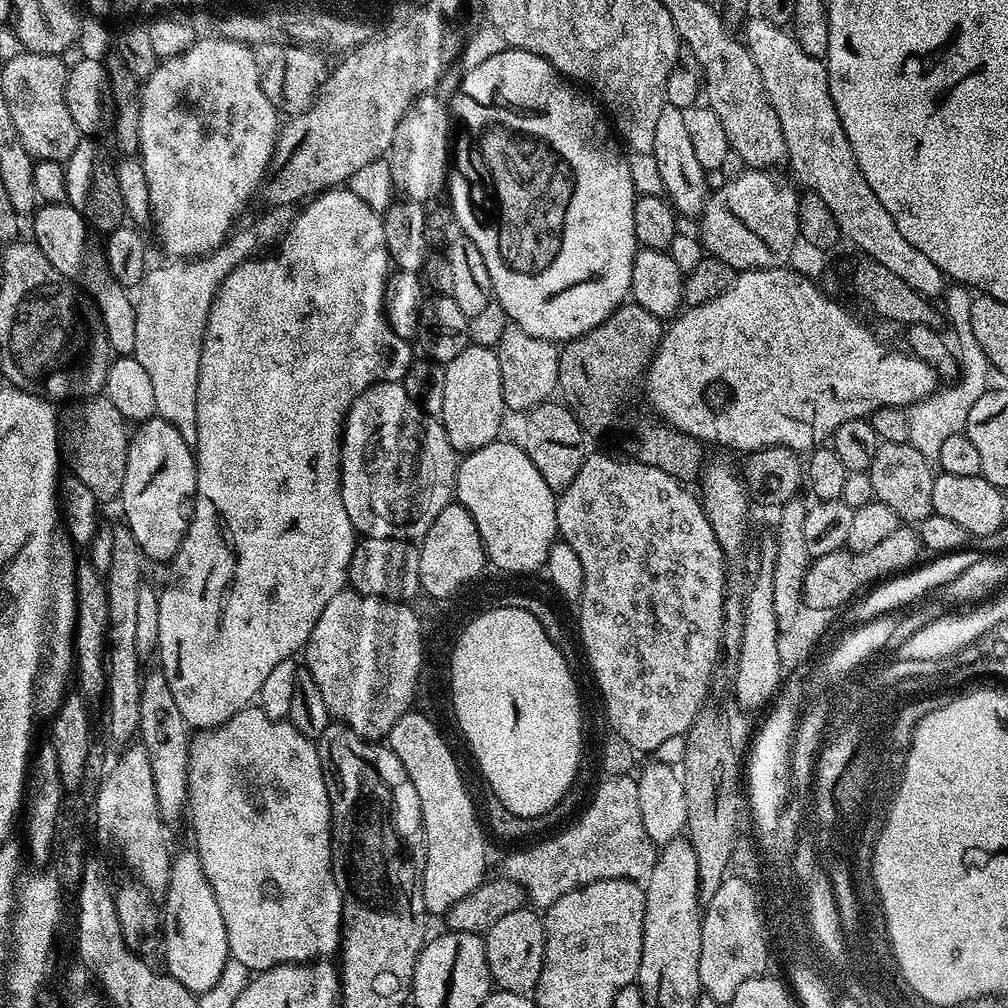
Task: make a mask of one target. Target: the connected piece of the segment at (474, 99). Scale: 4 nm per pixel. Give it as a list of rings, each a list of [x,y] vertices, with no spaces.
[[[505,47],[504,51],[494,54],[494,58],[486,58],[486,62],[471,65],[465,72],[468,73],[461,78],[456,97],[450,101],[450,116],[456,127],[450,144],[450,167],[447,169],[446,183],[446,195],[452,199],[451,210],[460,223],[463,235],[469,236],[482,253],[486,270],[490,270],[495,303],[506,310],[509,321],[526,330],[526,334],[534,334],[534,338],[546,338],[553,342],[577,340],[610,318],[613,310],[629,299],[632,290],[632,267],[638,251],[634,234],[634,206],[638,193],[631,181],[628,156],[622,151],[614,135],[613,125],[601,105],[575,83],[561,76],[560,71],[546,58],[521,48]]]

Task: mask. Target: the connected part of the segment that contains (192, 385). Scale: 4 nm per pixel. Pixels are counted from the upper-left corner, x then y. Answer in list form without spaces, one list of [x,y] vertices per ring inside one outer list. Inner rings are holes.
[[[277,204],[267,211],[253,224],[245,228],[237,227],[225,243],[206,256],[180,258],[161,268],[149,267],[138,289],[140,300],[138,296],[135,301],[134,355],[154,385],[155,415],[173,424],[190,445],[195,445],[198,434],[198,366],[202,358],[206,322],[216,291],[239,264],[245,264],[268,250],[263,248],[271,244],[273,247],[280,241],[294,219],[293,209],[287,204]]]

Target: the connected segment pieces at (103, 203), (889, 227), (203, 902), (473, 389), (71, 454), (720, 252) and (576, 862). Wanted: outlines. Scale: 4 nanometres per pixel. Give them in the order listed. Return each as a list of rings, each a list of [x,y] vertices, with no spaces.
[[[92,138],[81,139],[74,154],[70,154],[70,158],[64,164],[67,203],[71,204],[74,210],[78,210],[78,214],[82,214],[89,229],[107,234],[125,223],[126,213],[122,194],[118,190],[113,157],[108,157],[96,143]]]
[[[755,18],[744,28],[742,39],[747,44],[750,54],[754,58],[754,62],[758,66],[758,70],[762,74],[762,82],[766,86],[766,94],[770,98],[770,106],[774,106],[774,114],[778,114],[778,122],[782,122],[782,138],[786,138],[786,150],[788,151],[787,167],[792,167],[792,172],[807,186],[811,191],[818,194],[818,198],[822,198],[822,202],[826,202],[826,206],[830,206],[830,214],[834,214],[834,222],[838,222],[841,237],[845,241],[849,240],[852,244],[857,244],[861,248],[863,255],[869,260],[878,262],[882,266],[886,266],[886,270],[898,274],[898,278],[902,278],[902,282],[906,282],[906,286],[910,286],[920,296],[929,298],[943,297],[946,289],[946,277],[942,270],[938,270],[938,266],[934,266],[934,262],[930,262],[930,258],[926,258],[926,254],[922,254],[922,250],[918,250],[918,246],[910,246],[910,242],[906,242],[906,238],[902,238],[902,230],[898,230],[898,226],[894,226],[894,218],[890,218],[890,214],[886,210],[886,206],[882,206],[882,202],[878,202],[874,190],[870,190],[870,182],[866,182],[866,178],[862,178],[862,170],[858,170],[858,162],[854,158],[854,150],[850,146],[850,138],[846,138],[846,130],[842,130],[842,122],[838,118],[838,110],[834,106],[834,98],[830,98],[830,82],[828,81],[828,65],[821,57],[811,56],[802,50],[802,46],[798,46],[798,42],[792,36],[791,31],[785,30],[781,25],[771,24],[769,20],[763,18]]]
[[[195,850],[180,853],[177,851],[172,857],[172,869],[170,870],[170,878],[168,879],[168,889],[164,891],[162,897],[162,953],[163,952],[164,960],[168,963],[168,965],[166,965],[168,975],[173,976],[178,982],[182,982],[182,986],[186,986],[186,990],[197,994],[210,990],[210,986],[214,986],[214,982],[218,982],[218,974],[222,974],[226,962],[230,959],[228,954],[228,939],[226,938],[226,922],[222,922],[222,910],[218,910],[218,898],[214,898],[214,890],[210,890],[210,882],[206,882],[206,874],[202,870],[202,862],[198,858]]]
[[[469,343],[468,348],[462,350],[462,354],[458,354],[458,358],[444,364],[444,373],[446,387],[444,387],[442,414],[438,419],[444,425],[446,438],[452,449],[458,454],[467,454],[501,439],[500,427],[504,424],[506,409],[502,398],[502,370],[498,370],[498,354],[495,348]]]
[[[97,394],[69,403],[62,412],[58,443],[63,463],[71,475],[77,476],[94,494],[97,502],[115,501],[126,478],[126,458],[130,427],[124,421],[121,405],[107,395]]]
[[[744,170],[741,176],[728,180],[720,189],[709,195],[699,217],[700,232],[698,239],[704,245],[705,253],[717,256],[726,262],[733,270],[751,270],[754,268],[782,268],[789,263],[788,260],[800,240],[800,227],[798,226],[798,206],[800,196],[788,184],[779,184],[768,170]]]
[[[627,775],[610,776],[601,781],[577,824],[570,825],[565,832],[557,831],[553,840],[541,839],[505,858],[503,875],[524,888],[527,899],[537,909],[547,910],[562,894],[570,894],[570,890],[581,884],[595,880],[640,882],[654,870],[658,848],[642,824],[636,780]]]

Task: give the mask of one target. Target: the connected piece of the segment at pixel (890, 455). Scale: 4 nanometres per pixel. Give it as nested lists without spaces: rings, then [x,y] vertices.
[[[909,442],[881,443],[880,449],[874,454],[874,462],[867,470],[872,495],[886,506],[890,506],[890,510],[894,510],[894,514],[898,514],[902,522],[912,526],[919,525],[920,521],[933,513],[932,499],[936,476],[932,468],[933,465],[927,458]]]

